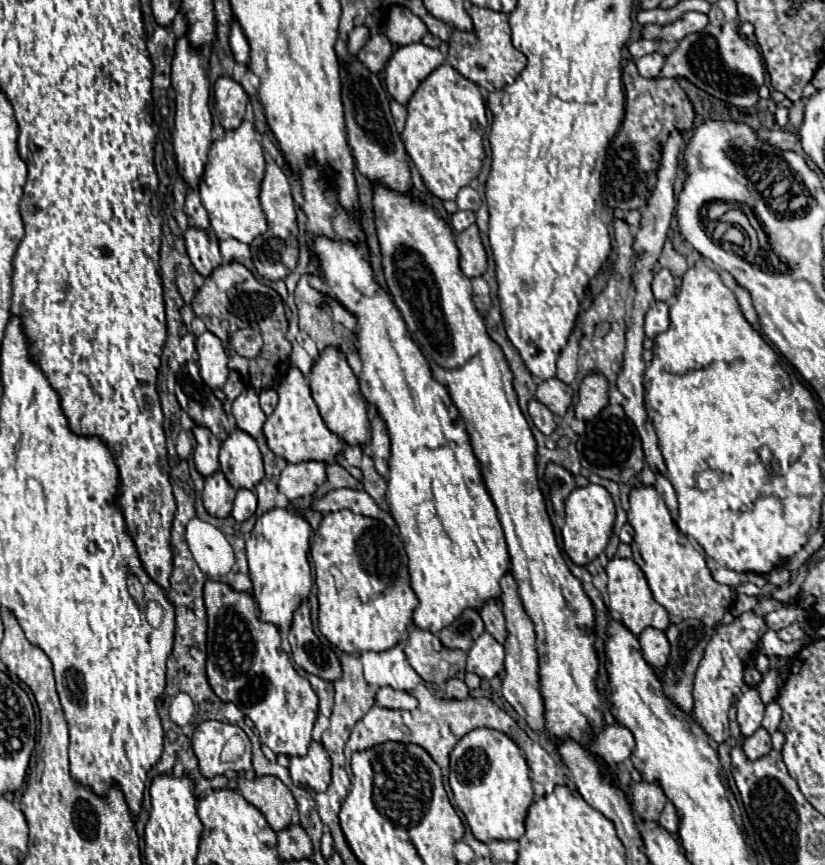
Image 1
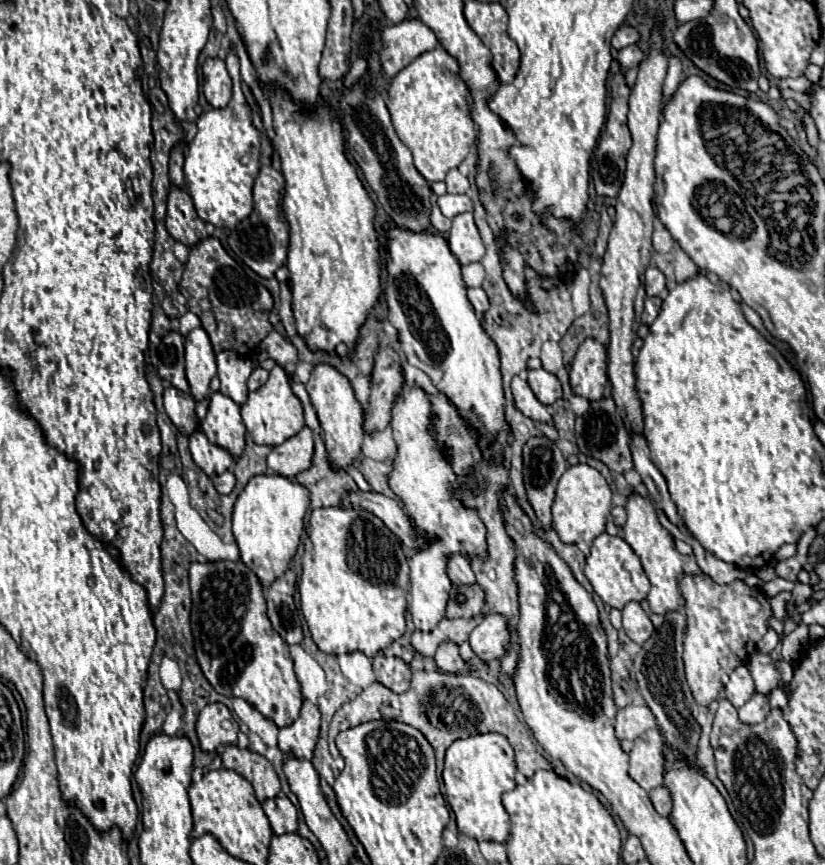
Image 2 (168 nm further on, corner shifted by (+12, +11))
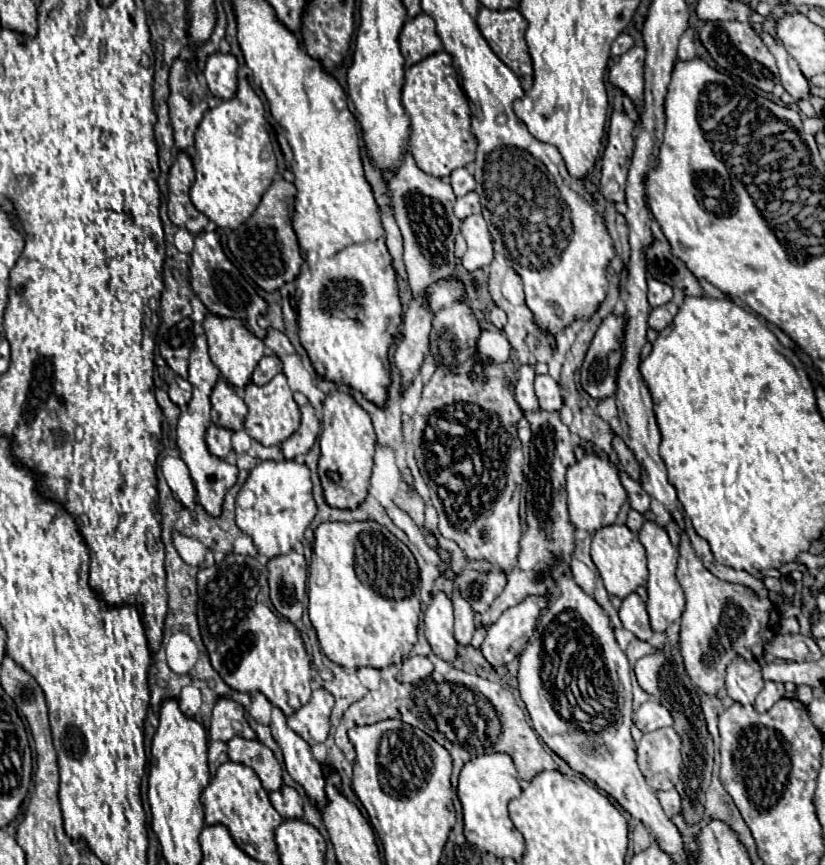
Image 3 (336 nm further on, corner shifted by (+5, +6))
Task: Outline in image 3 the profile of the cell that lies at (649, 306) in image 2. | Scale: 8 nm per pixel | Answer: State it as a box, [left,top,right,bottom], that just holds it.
[647,302,679,330]

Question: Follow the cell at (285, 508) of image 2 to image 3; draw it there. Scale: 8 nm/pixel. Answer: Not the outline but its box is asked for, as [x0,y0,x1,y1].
[237,460,317,558]

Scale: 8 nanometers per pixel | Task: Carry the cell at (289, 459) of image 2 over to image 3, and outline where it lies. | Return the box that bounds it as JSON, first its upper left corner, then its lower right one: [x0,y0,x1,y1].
[283,392,319,460]

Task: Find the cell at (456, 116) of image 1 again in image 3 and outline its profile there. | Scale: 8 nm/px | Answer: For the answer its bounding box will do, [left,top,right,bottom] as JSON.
[403,52,477,178]

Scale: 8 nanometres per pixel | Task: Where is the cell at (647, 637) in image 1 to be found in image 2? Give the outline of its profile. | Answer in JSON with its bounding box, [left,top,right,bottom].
[622,601,654,645]

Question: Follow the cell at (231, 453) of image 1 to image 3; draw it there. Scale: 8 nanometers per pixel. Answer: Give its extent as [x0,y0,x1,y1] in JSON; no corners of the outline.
[211,380,247,430]

